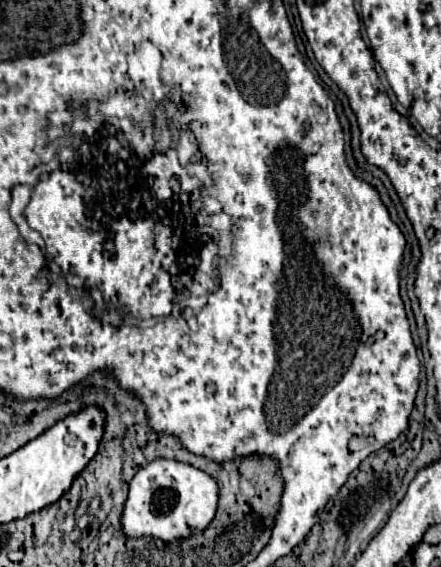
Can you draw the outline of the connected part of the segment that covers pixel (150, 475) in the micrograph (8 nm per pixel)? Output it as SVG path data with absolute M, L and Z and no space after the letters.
M155 459L147 467L139 469L137 475L129 483L129 495L121 513L121 531L129 539L139 537L153 537L161 541L173 541L173 539L189 539L211 523L217 509L217 483L211 475L173 459Z

